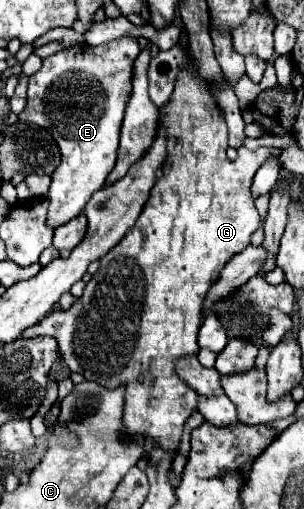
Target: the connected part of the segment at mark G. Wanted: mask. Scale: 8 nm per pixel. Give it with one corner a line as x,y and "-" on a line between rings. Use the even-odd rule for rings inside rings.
182,30
178,46
186,50
188,62
180,66
174,92
166,106
160,108
160,122
166,130
168,140
168,156
162,164
162,178
158,178
154,188
150,190
150,198
144,204
144,210
138,216
134,228
130,228
120,240
120,244
116,244
100,260
100,268
86,284
82,298
78,298
70,310
52,312
42,322
20,334
20,338
54,336
60,346
60,356
68,364
70,372
96,380
106,388
124,386
126,428
130,432
146,434
156,444
160,444
162,450
168,452
176,452
184,422
196,410
196,392
176,376
174,362
178,358
198,354
200,346
196,344
196,336
202,320
202,300
206,298
206,292
212,282
222,272
224,264
250,244
252,234
260,226
260,218
250,196
252,178
270,155
281,154
279,148
259,147
252,152
240,152
234,162
228,160
228,128
222,110
214,98
216,86
208,84
198,76
194,58
190,54
186,30

